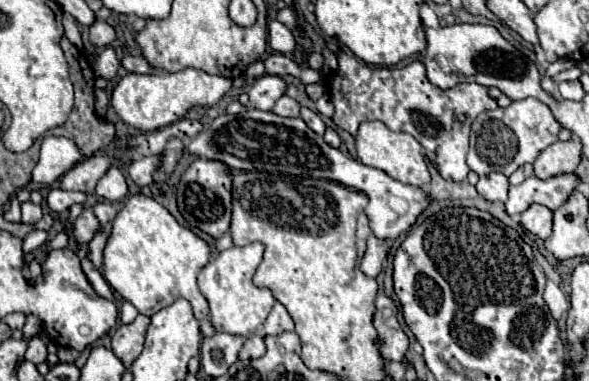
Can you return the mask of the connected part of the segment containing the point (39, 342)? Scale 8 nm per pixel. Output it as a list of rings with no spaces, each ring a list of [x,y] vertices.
[[[45,335],[43,337],[33,337],[29,341],[29,349],[25,353],[25,359],[31,361],[31,363],[35,363],[35,365],[43,363],[45,357],[47,357],[47,343],[49,343],[49,339]]]

